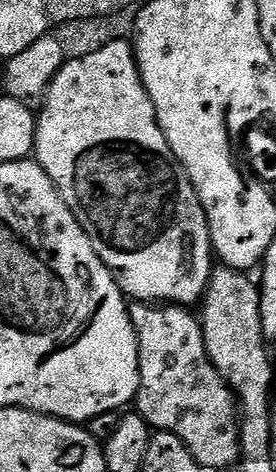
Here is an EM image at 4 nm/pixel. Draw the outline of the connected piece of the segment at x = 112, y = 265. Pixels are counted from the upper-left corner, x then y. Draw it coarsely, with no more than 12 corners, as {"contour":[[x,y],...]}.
{"contour":[[125,38],[67,58],[33,158],[123,295],[201,304],[206,210]]}

